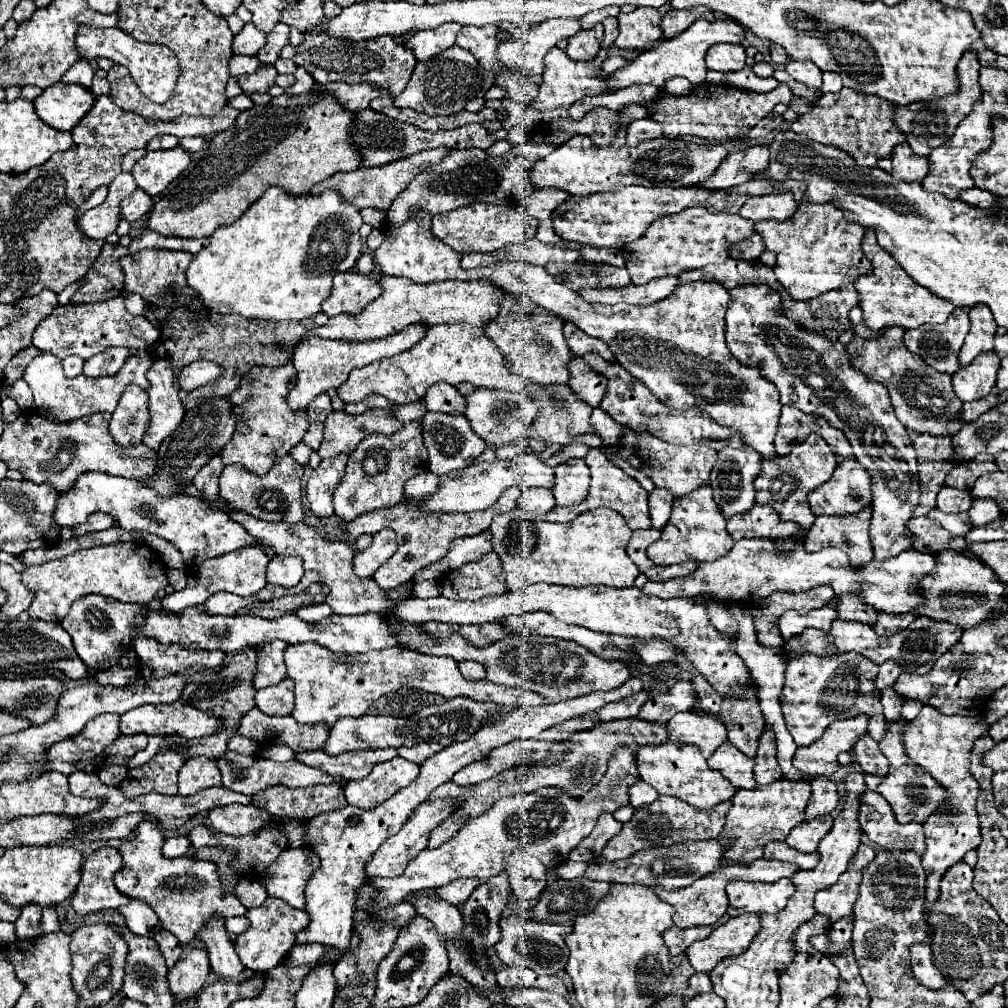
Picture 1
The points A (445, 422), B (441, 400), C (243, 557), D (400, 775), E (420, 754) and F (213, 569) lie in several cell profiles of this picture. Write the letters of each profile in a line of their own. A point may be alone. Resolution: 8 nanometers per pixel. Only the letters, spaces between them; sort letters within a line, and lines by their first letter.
A
B
C F
D
E

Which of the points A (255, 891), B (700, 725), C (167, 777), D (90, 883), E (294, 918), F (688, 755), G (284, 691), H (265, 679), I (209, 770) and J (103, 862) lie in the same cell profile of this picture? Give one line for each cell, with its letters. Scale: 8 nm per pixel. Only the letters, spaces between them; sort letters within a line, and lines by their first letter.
A
B
C
D J
E
F
G
H
I

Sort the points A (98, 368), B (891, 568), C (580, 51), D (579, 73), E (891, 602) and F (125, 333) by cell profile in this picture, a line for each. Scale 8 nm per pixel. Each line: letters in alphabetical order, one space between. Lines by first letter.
A
B E
C
D
F

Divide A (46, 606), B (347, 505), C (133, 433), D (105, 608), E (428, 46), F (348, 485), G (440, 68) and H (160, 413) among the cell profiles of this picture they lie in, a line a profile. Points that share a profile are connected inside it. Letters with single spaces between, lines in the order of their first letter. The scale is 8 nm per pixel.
A
B F
C
D
E
G
H

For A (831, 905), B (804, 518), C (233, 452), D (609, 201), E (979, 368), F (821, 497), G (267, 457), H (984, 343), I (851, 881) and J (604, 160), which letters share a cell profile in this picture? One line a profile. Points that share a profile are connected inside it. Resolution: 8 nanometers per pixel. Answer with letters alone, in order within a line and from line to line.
A I
B
C G
D
E
F
H
J

